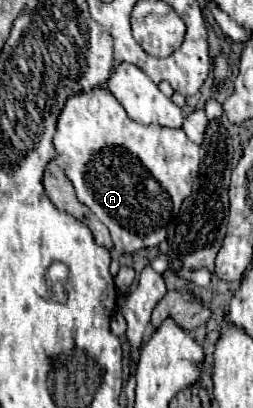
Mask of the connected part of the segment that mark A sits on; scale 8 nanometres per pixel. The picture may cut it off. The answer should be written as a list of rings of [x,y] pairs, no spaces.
[[[102,86],[90,88],[88,92],[76,92],[66,100],[56,120],[54,150],[58,166],[72,182],[78,200],[88,206],[102,224],[106,224],[114,240],[114,250],[124,254],[154,248],[166,240],[168,222],[178,214],[184,198],[192,190],[194,178],[198,176],[198,144],[194,144],[182,128],[130,120],[124,106]]]

